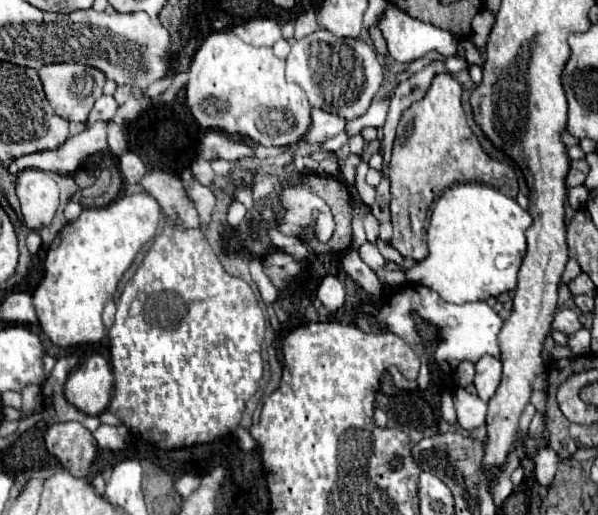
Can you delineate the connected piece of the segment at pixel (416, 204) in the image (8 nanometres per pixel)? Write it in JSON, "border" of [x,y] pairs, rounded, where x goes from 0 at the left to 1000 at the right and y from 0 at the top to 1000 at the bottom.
{"border":[[[732,142],[709,192],[689,200],[666,239],[649,344],[656,371],[652,410],[659,437],[652,472],[672,491],[672,499],[689,499],[696,507],[712,499],[712,414],[726,394],[726,383],[739,379],[749,363],[763,355],[796,351],[819,359],[856,386],[866,379],[860,328],[819,309],[806,293],[803,278],[779,239],[769,188],[773,165],[753,142]]]}

